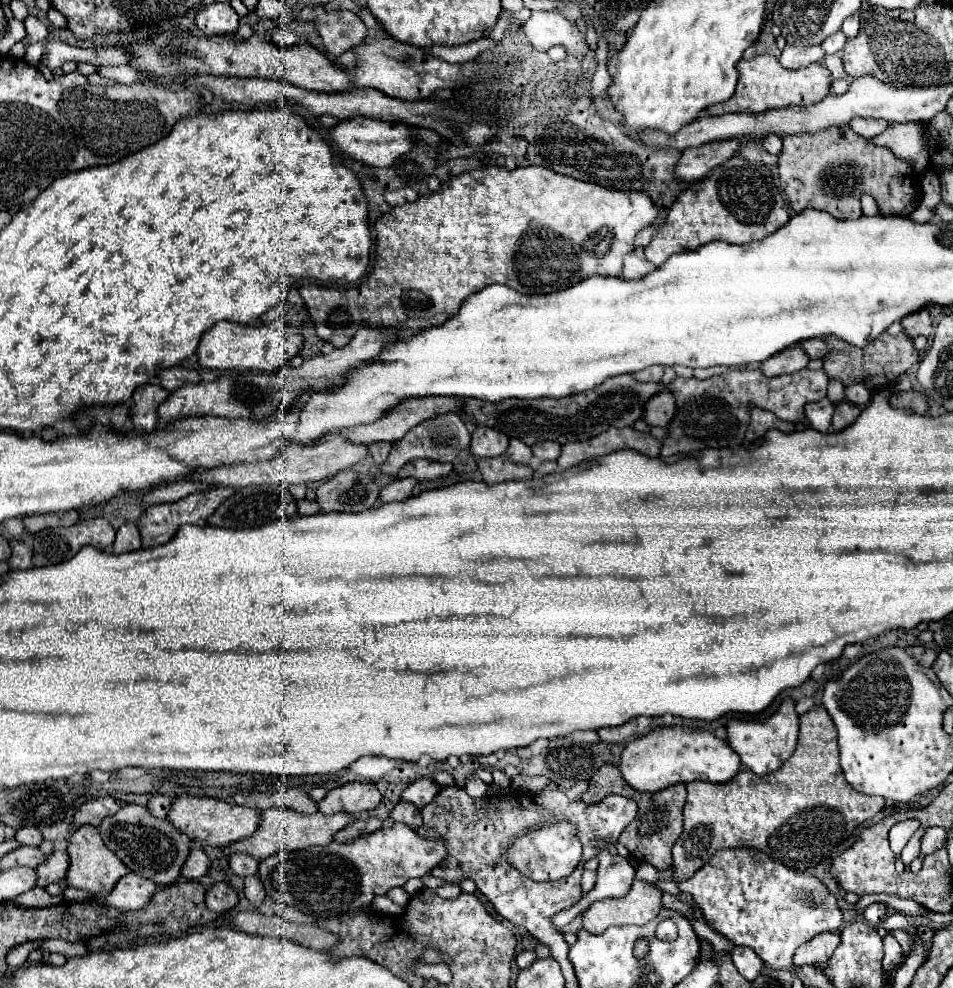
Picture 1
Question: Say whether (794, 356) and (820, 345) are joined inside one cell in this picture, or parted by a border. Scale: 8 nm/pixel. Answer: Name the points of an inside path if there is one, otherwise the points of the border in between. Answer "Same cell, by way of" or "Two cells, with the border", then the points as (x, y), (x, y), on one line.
Two cells, with the border (801, 343), (802, 348), (806, 351), (806, 354), (808, 354), (808, 356), (811, 359)

